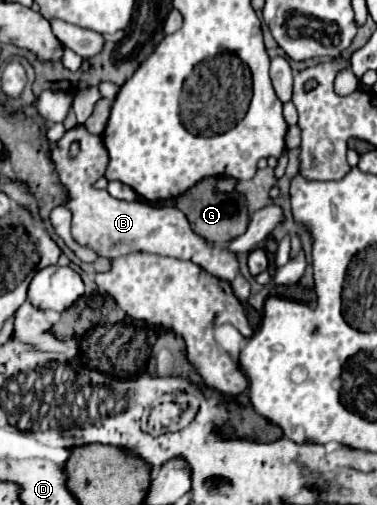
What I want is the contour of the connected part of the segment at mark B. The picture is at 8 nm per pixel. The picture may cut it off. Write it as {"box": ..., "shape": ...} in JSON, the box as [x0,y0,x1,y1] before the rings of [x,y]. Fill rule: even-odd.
{"box":[51,125,239,281],"shape":[[[77,125],[75,129],[65,133],[65,137],[53,149],[51,159],[55,163],[55,169],[61,177],[63,187],[67,189],[67,195],[69,195],[67,207],[71,209],[75,217],[73,237],[81,245],[95,249],[101,257],[107,257],[107,259],[145,251],[145,253],[193,261],[223,281],[233,281],[235,275],[239,273],[237,255],[229,255],[225,247],[219,247],[209,243],[207,239],[201,239],[201,235],[197,235],[191,229],[185,213],[179,211],[177,207],[155,207],[145,201],[127,203],[127,201],[113,199],[107,191],[97,191],[93,187],[93,181],[101,177],[101,171],[105,171],[109,157],[107,157],[103,139],[99,135],[89,135],[89,131],[83,125]],[[71,143],[79,145],[79,153],[75,157],[69,155]]]}

